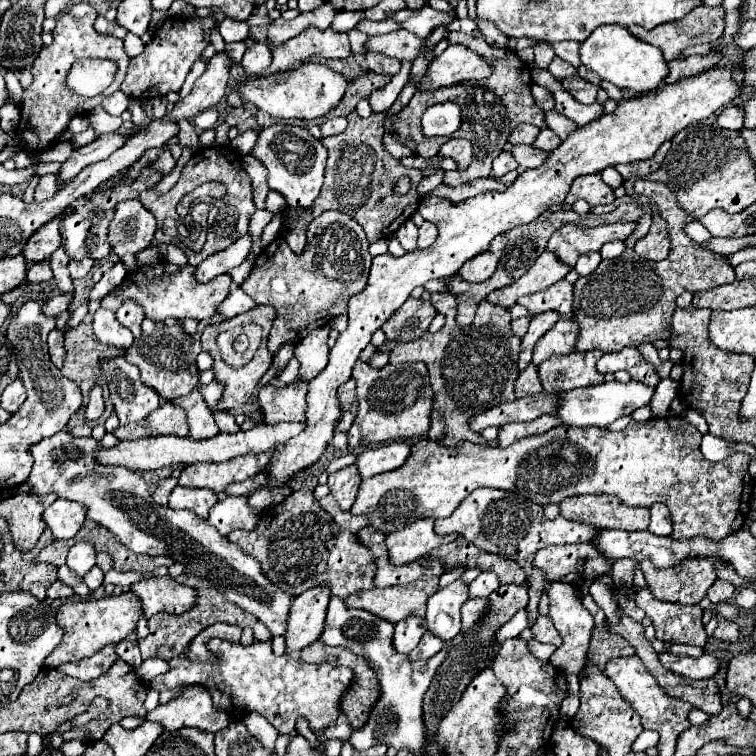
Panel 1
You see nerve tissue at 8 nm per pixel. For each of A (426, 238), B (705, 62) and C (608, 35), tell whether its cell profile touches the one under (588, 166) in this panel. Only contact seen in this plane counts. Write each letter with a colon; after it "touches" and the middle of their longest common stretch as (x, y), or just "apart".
A: touches (435, 238)
B: touches (689, 77)
C: touches (650, 90)

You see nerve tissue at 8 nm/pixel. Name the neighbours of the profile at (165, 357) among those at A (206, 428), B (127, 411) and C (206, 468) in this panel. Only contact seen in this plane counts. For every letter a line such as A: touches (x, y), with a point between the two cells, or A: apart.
A: touches (183, 395)
B: touches (140, 376)
C: apart

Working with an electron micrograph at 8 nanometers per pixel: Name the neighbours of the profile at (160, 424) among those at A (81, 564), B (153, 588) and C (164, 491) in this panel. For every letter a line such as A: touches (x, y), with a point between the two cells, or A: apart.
A: apart
B: apart
C: apart

